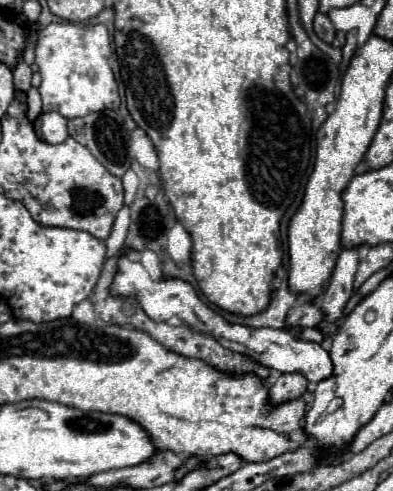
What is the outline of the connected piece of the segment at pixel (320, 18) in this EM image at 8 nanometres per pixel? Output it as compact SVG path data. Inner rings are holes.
M317 12L317 14L315 14L313 26L315 26L315 34L317 34L323 42L327 42L327 44L333 42L333 38L335 38L335 28L333 28L331 20L327 18L327 14Z

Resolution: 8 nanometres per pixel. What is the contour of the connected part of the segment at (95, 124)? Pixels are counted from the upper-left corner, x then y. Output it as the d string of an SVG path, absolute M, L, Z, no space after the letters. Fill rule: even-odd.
M105 110L83 118L71 118L69 136L87 146L113 176L121 178L129 170L129 132L117 112Z

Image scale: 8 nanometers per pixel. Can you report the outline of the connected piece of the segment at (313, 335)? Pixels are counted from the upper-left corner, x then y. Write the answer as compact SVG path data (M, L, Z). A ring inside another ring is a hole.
M303 328L299 334L295 334L295 338L299 340L307 340L307 342L323 342L323 334L317 328Z

